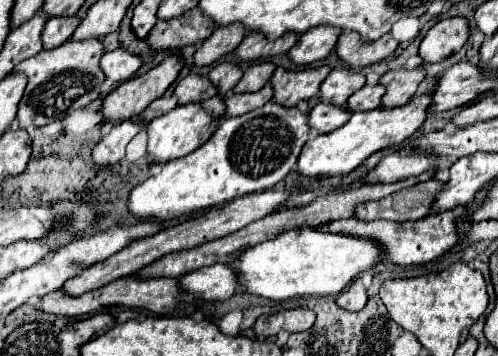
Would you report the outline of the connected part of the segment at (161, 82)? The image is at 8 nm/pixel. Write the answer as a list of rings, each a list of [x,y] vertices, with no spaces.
[[[167,55],[157,67],[147,71],[145,75],[133,77],[129,81],[123,81],[115,91],[111,91],[103,101],[103,115],[105,123],[109,121],[125,121],[133,115],[143,113],[143,109],[159,99],[169,85],[177,79],[179,71],[183,69],[185,61],[177,55]]]

